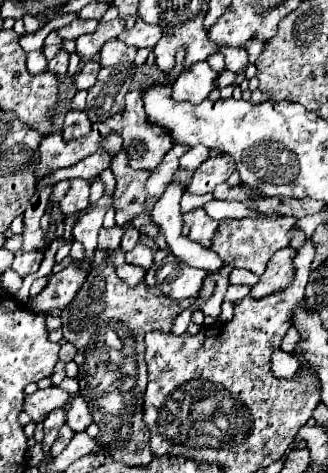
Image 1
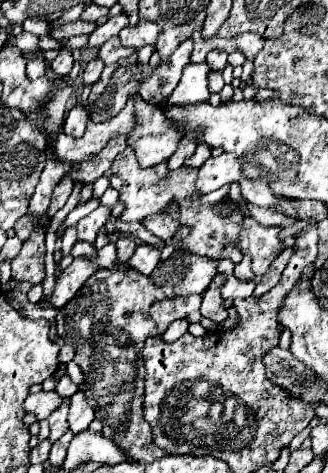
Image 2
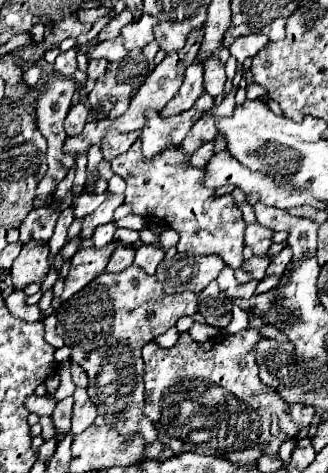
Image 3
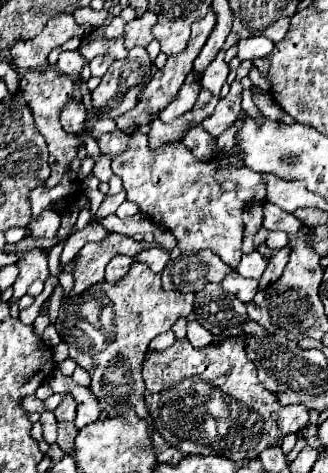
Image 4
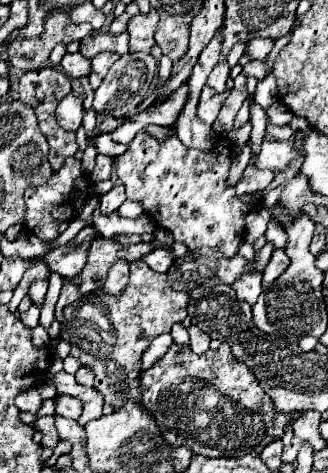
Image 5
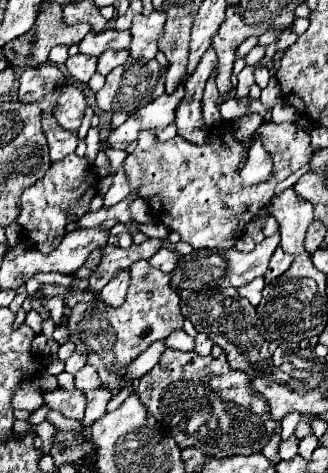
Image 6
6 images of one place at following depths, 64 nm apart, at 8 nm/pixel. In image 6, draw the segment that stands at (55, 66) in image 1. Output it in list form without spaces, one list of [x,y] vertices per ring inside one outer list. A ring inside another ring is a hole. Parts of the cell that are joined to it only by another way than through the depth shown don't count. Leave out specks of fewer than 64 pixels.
[[[76,54],[76,56],[70,56],[68,62],[66,62],[66,68],[68,68],[68,74],[76,80],[76,82],[82,82],[82,84],[88,84],[88,80],[94,76],[96,72],[96,64],[98,64],[98,58],[90,58],[90,56],[84,56],[84,54]]]

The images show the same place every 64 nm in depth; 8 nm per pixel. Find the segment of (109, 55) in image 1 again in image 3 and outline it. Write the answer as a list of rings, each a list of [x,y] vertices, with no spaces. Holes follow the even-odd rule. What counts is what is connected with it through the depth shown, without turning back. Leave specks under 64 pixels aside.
[[[120,36],[114,38],[114,40],[98,42],[98,44],[94,44],[94,46],[90,46],[90,48],[86,50],[86,56],[88,56],[88,58],[106,58],[106,60],[110,60],[110,62],[122,60],[126,54],[128,54],[128,50],[124,48]]]

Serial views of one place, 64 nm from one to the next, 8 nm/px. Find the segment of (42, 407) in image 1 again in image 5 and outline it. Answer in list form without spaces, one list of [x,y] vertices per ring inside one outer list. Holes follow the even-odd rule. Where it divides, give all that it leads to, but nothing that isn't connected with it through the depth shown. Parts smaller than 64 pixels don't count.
[[[30,388],[28,392],[22,392],[20,396],[16,396],[16,406],[18,406],[22,412],[32,412],[32,414],[36,414],[38,408],[42,406],[42,396],[38,394],[36,388]]]

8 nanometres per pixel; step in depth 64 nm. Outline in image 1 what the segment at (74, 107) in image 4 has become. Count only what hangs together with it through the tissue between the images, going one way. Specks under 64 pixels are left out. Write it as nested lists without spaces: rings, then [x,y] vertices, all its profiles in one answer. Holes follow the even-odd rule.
[[[70,110],[66,114],[66,120],[64,120],[64,138],[66,140],[72,140],[72,138],[80,138],[80,136],[86,136],[90,132],[90,120],[86,116],[86,112],[82,110]]]

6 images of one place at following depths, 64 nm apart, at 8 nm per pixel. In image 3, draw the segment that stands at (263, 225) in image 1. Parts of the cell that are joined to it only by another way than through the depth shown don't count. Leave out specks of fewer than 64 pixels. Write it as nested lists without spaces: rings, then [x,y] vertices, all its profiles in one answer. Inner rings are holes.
[[[250,224],[246,226],[246,246],[252,248],[256,256],[266,256],[270,244],[272,244],[272,230],[260,226],[260,224]]]

